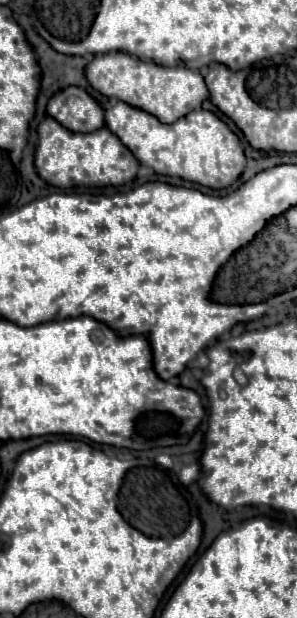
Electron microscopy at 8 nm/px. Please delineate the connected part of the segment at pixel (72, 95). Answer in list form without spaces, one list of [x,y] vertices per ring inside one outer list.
[[[66,87],[56,93],[46,107],[46,113],[70,131],[92,133],[104,127],[102,107],[80,87]]]

